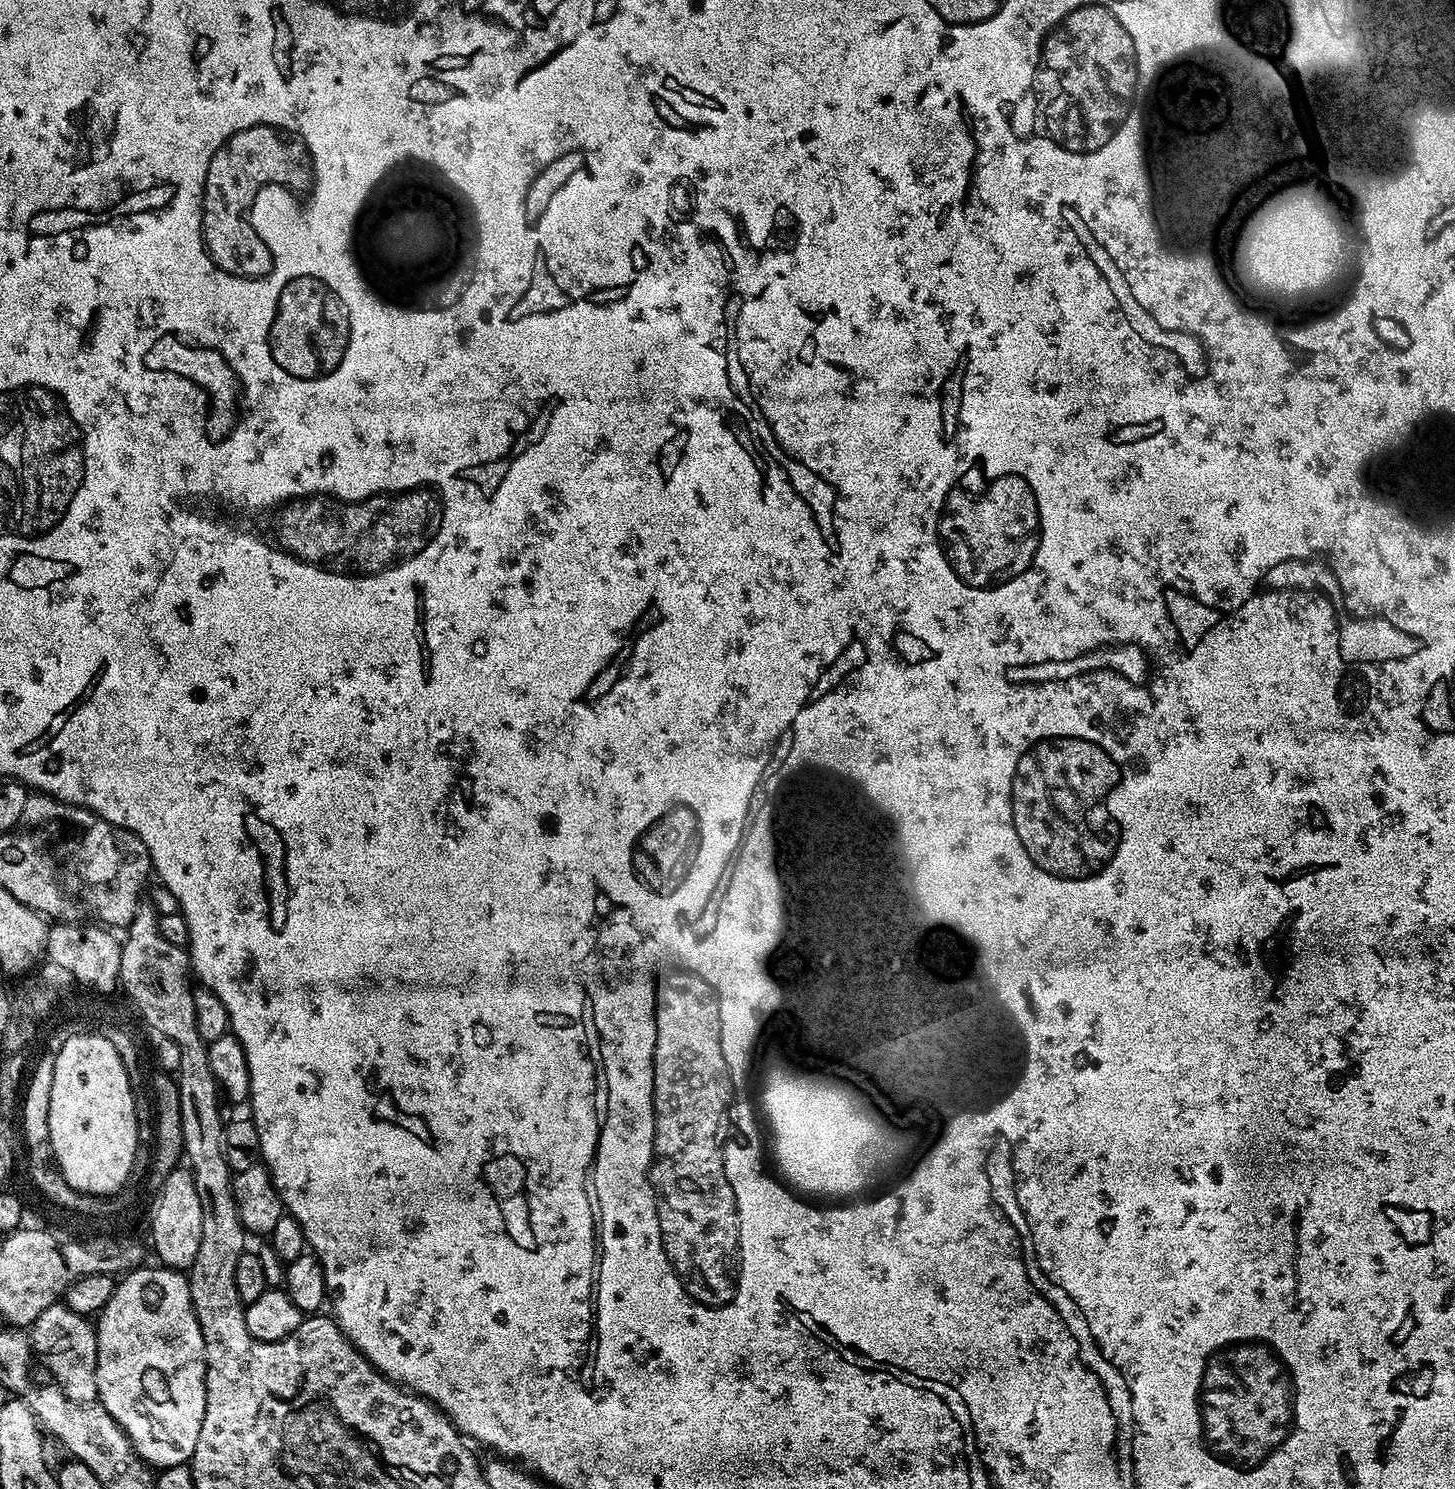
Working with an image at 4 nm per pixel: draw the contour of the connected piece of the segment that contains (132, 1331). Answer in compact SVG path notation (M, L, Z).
M144 1267L131 1269L117 1283L110 1302L106 1302L95 1321L96 1394L110 1418L122 1426L137 1454L153 1469L163 1470L188 1464L194 1446L198 1446L198 1434L206 1414L206 1358L187 1275L175 1268Z

